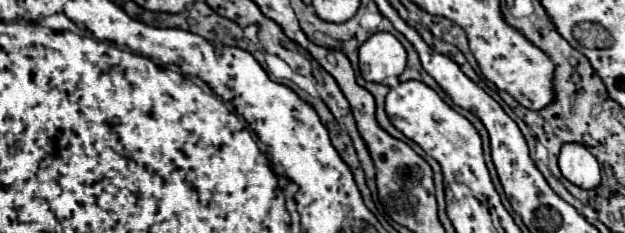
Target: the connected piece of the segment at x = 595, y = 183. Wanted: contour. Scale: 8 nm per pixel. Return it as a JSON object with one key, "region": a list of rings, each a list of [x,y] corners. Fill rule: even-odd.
{"region":[[[579,143],[563,145],[558,165],[563,176],[581,189],[595,189],[601,185],[601,171],[597,159]]]}

